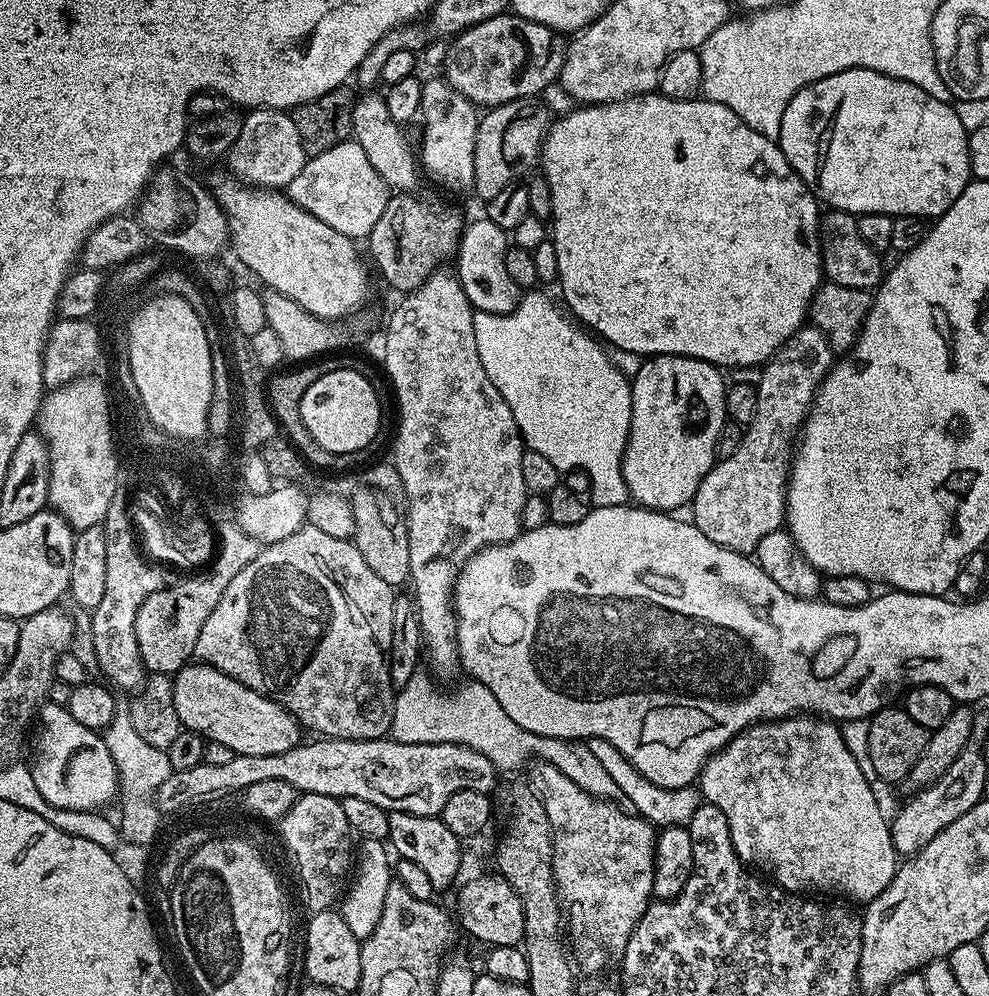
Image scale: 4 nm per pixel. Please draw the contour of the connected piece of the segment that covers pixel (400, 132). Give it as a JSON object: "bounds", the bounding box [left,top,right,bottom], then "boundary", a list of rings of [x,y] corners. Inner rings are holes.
{"bounds":[351,94,422,194],"boundary":[[[364,94],[359,97],[354,106],[354,118],[352,119],[351,139],[356,141],[358,146],[362,146],[362,150],[366,150],[366,158],[370,158],[370,164],[374,166],[374,170],[378,170],[378,174],[382,174],[382,178],[388,183],[389,189],[395,190],[400,194],[408,194],[413,191],[412,188],[419,182],[422,177],[421,169],[418,167],[418,156],[414,148],[408,145],[408,140],[404,137],[405,129],[398,122],[394,122],[394,118],[390,118],[390,110],[386,110],[386,102],[383,95],[368,96],[372,94]]]}

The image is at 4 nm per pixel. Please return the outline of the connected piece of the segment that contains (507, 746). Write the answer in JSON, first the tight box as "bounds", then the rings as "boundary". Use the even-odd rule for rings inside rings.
{"bounds":[391,670,628,806],"boundary":[[[424,670],[415,672],[410,678],[410,682],[406,682],[406,686],[399,689],[396,697],[394,714],[392,715],[391,739],[407,744],[450,742],[451,744],[470,746],[470,750],[478,750],[478,754],[486,754],[486,758],[490,758],[492,765],[501,773],[512,772],[515,768],[522,767],[524,763],[523,768],[529,762],[544,761],[550,763],[551,766],[556,766],[562,774],[566,774],[566,778],[570,778],[570,782],[574,782],[574,786],[582,786],[582,790],[586,790],[586,794],[597,796],[599,800],[610,800],[612,803],[621,806],[628,804],[626,794],[610,778],[608,771],[598,762],[598,759],[594,758],[593,753],[588,749],[587,743],[578,740],[539,736],[533,732],[522,730],[522,726],[518,726],[518,722],[514,722],[514,718],[510,718],[510,714],[506,714],[506,710],[502,710],[498,698],[494,698],[494,694],[490,694],[490,690],[486,690],[486,686],[475,682],[467,683],[462,685],[461,688],[454,689],[453,692],[439,692],[436,689],[435,682],[424,673]]]}

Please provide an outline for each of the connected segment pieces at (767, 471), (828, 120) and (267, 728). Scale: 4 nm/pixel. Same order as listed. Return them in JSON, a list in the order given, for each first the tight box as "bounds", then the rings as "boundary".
[{"bounds":[690,326,834,554],"boundary":[[[802,326],[776,351],[775,357],[763,365],[760,383],[756,385],[758,414],[754,414],[754,422],[744,428],[742,446],[738,446],[738,450],[734,450],[730,458],[717,459],[706,478],[702,478],[702,486],[698,486],[690,505],[691,523],[702,530],[702,534],[706,534],[710,542],[718,542],[718,546],[726,546],[735,552],[752,554],[755,553],[758,542],[766,538],[766,534],[781,531],[786,520],[788,470],[792,467],[794,445],[808,418],[820,383],[831,372],[833,363],[834,353],[822,330]]]},{"bounds":[778,68,973,218],"boundary":[[[851,68],[850,70],[842,70],[838,74],[830,74],[813,84],[808,84],[802,90],[798,90],[798,94],[794,94],[794,98],[790,98],[790,106],[786,106],[786,110],[782,114],[778,143],[786,162],[790,162],[790,166],[800,175],[802,182],[806,182],[806,186],[812,191],[817,201],[829,209],[838,212],[851,212],[856,216],[886,214],[890,217],[939,218],[946,210],[950,210],[950,206],[954,206],[958,194],[962,194],[962,190],[966,190],[966,186],[973,179],[968,134],[968,129],[962,126],[962,118],[958,118],[955,107],[949,101],[930,98],[926,94],[926,90],[922,90],[910,82],[902,82],[898,78],[883,76],[874,70]]]},{"bounds":[175,662,302,754],"boundary":[[[189,662],[175,673],[175,709],[181,725],[189,732],[197,732],[205,741],[221,744],[229,748],[229,753],[242,754],[282,754],[302,742],[302,725],[278,702],[261,692],[242,686],[222,670],[212,668],[203,662]]]}]

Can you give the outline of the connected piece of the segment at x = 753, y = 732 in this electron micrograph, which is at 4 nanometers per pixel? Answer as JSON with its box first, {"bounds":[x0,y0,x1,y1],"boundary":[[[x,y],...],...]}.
{"bounds":[698,714,898,902],"boundary":[[[797,714],[785,716],[783,720],[766,720],[759,724],[751,724],[746,731],[739,732],[725,748],[709,756],[698,777],[700,796],[707,803],[722,810],[722,814],[726,814],[732,845],[745,866],[757,864],[758,867],[765,868],[769,872],[767,875],[785,892],[793,894],[825,892],[828,895],[825,897],[828,898],[849,896],[850,899],[861,902],[878,898],[878,894],[882,894],[882,890],[890,886],[898,867],[898,853],[892,841],[891,827],[889,821],[886,818],[884,821],[884,816],[880,813],[880,804],[876,801],[876,792],[872,787],[874,787],[873,781],[864,777],[862,770],[858,770],[858,762],[854,762],[854,754],[846,750],[846,742],[842,738],[839,727],[827,718],[817,718],[812,714]]]}

